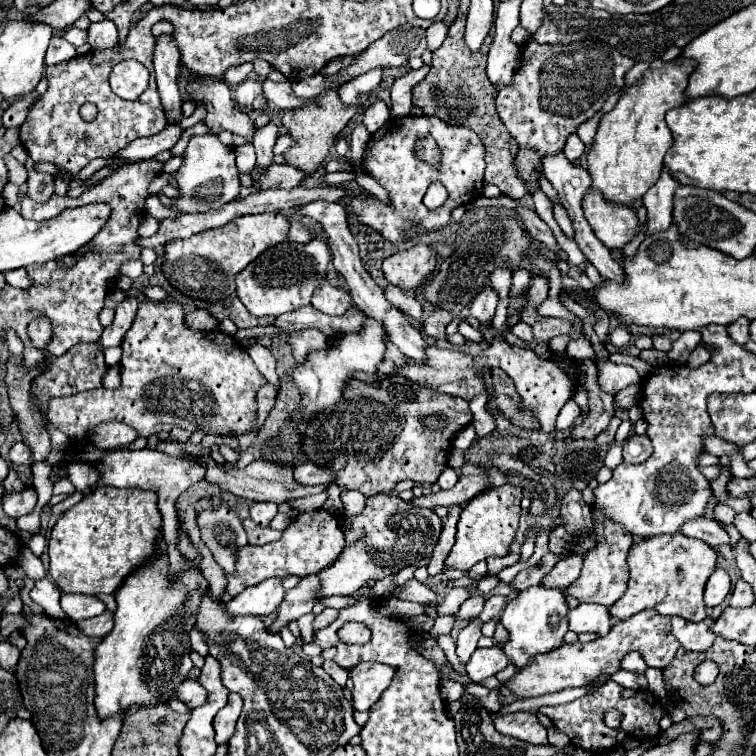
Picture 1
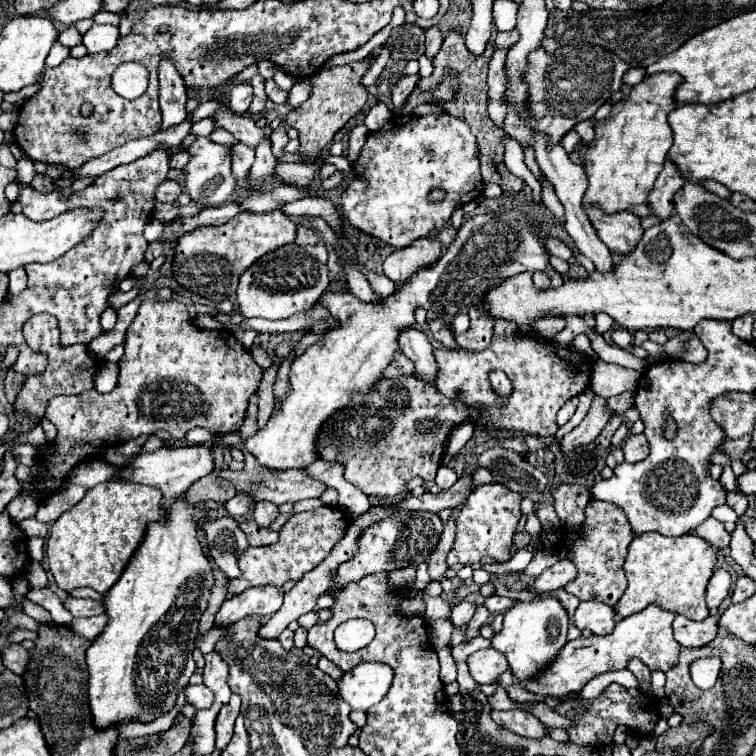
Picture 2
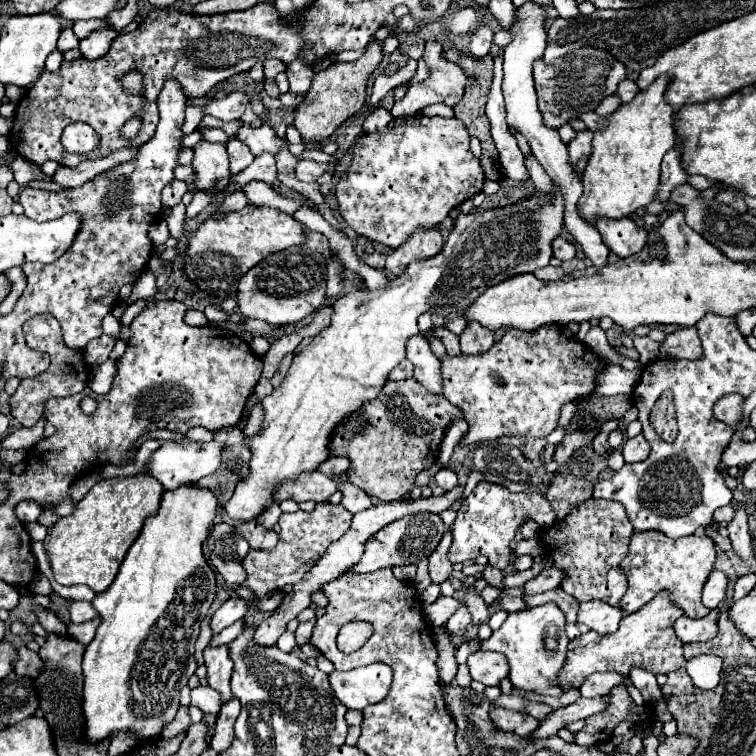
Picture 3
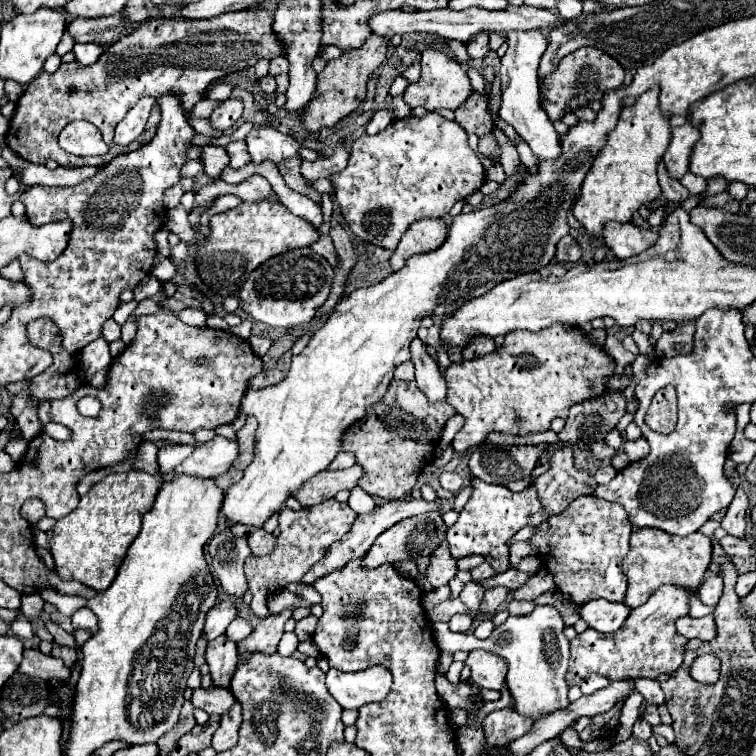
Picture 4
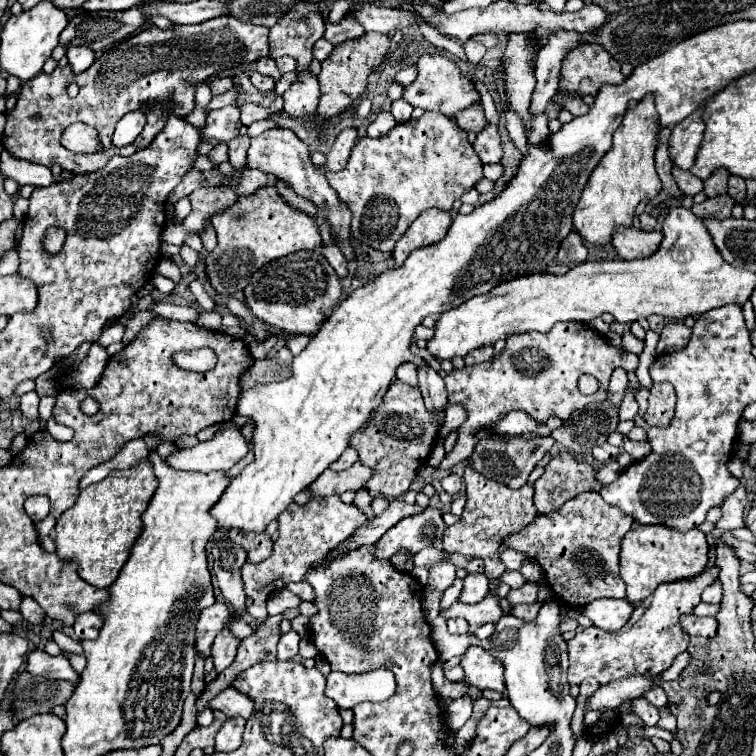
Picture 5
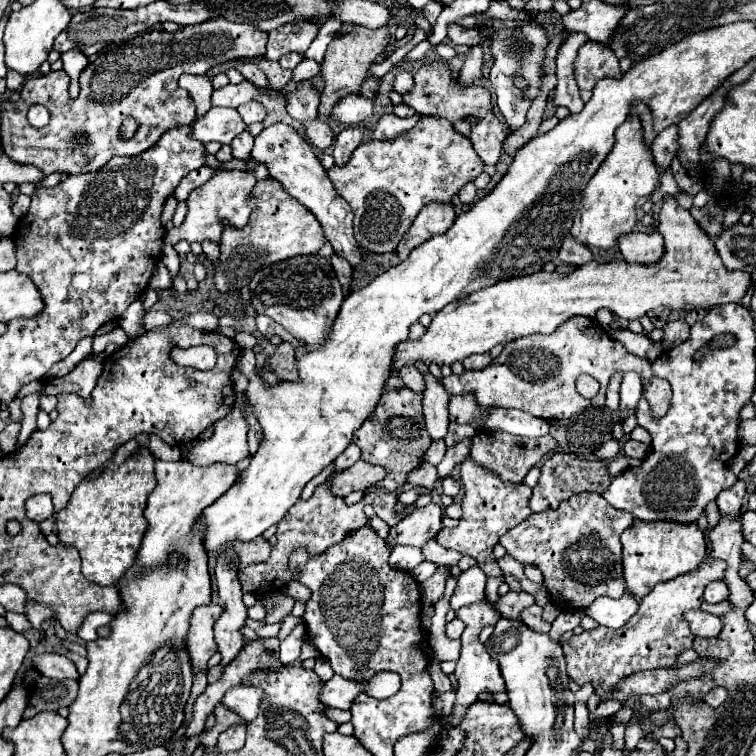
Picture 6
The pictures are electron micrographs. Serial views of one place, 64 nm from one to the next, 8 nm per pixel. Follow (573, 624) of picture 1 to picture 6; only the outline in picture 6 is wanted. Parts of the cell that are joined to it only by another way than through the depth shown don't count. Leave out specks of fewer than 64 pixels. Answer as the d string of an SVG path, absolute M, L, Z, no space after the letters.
M626 592L622 598L600 598L600 600L594 600L592 606L588 606L584 610L584 614L590 616L592 620L596 620L600 626L618 630L618 628L622 628L628 622L628 618L636 610L638 610L638 600Z

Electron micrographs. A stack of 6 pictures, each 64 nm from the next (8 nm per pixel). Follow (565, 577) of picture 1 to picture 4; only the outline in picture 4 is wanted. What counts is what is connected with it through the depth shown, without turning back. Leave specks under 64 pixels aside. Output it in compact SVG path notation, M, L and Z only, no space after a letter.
M542 568L536 576L528 578L520 590L514 592L514 598L516 600L534 600L552 588L554 588L554 576L552 576L552 572Z

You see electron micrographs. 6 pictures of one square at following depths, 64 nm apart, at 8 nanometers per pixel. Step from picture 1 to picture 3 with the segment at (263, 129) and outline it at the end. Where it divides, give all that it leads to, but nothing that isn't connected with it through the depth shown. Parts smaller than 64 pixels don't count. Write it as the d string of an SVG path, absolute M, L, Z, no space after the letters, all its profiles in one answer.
M262 152L260 156L256 156L254 164L248 166L244 172L232 176L234 182L238 184L248 184L252 180L262 180L262 182L268 182L268 184L276 184L278 178L276 178L276 160L270 152Z

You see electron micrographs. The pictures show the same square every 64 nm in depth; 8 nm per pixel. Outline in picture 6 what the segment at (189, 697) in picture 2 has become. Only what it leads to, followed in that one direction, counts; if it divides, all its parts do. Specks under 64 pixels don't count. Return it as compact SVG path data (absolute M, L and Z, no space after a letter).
M236 686L224 694L224 700L220 700L220 704L224 704L232 712L238 712L238 716L244 718L246 722L252 722L256 718L256 710L260 706L262 696L264 692L258 688Z

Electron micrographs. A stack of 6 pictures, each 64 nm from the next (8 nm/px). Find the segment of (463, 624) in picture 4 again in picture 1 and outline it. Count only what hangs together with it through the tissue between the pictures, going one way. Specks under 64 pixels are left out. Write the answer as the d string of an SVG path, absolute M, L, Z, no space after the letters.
M472 594L462 606L460 606L460 610L458 610L458 618L462 620L462 622L468 622L468 620L472 620L472 618L476 618L480 612L482 612L482 608L484 608L484 596L480 596L480 594Z

